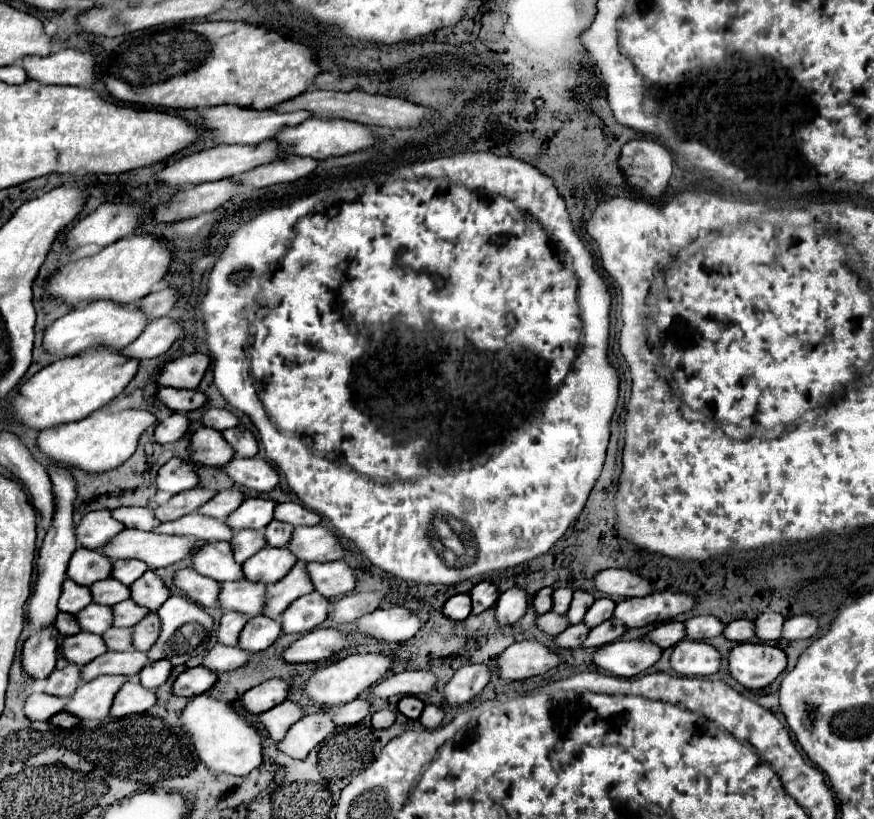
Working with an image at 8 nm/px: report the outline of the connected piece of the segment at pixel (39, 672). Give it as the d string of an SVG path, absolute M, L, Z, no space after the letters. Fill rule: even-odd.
M52 624L26 640L22 652L22 664L26 674L30 674L36 680L42 680L52 674L56 660L58 660L58 642L56 642L56 628Z

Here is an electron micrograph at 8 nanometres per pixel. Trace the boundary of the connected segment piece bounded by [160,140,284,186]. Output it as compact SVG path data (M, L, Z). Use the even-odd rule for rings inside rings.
M268 140L268 142L256 144L256 146L216 146L216 148L208 148L208 150L180 158L178 162L174 162L172 166L168 166L160 172L160 180L170 184L170 186L216 182L222 178L232 178L232 176L244 174L256 166L264 166L268 162L274 162L280 156L284 156L284 152L276 140Z

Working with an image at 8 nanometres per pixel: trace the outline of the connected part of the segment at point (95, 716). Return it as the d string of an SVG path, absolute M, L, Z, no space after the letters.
M98 676L96 680L78 686L74 696L68 700L66 712L80 720L102 720L110 714L116 692L124 682L138 682L138 676Z

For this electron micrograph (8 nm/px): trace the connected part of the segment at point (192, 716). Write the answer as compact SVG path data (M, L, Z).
M200 694L184 708L180 720L182 720L182 728L190 734L194 742L196 754L202 758L202 762L208 768L234 776L246 776L250 774L250 770L262 764L260 732L232 704L218 700L210 694Z

